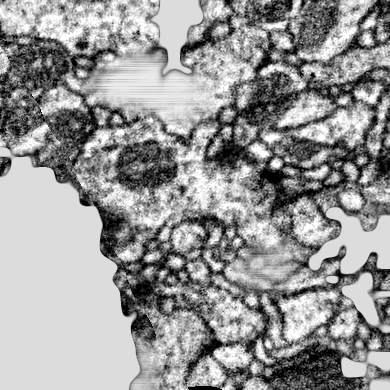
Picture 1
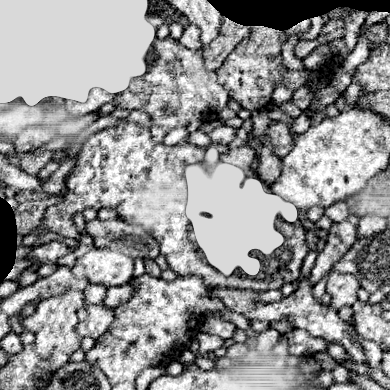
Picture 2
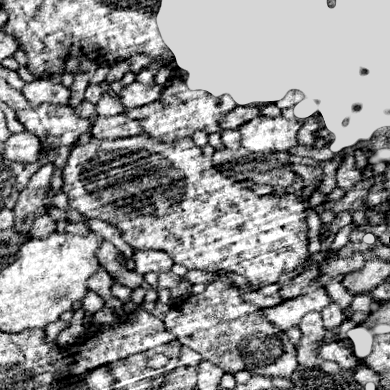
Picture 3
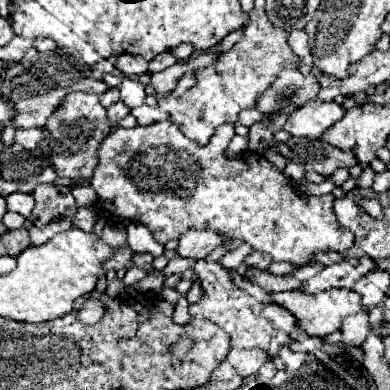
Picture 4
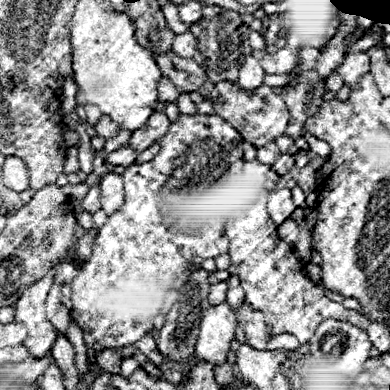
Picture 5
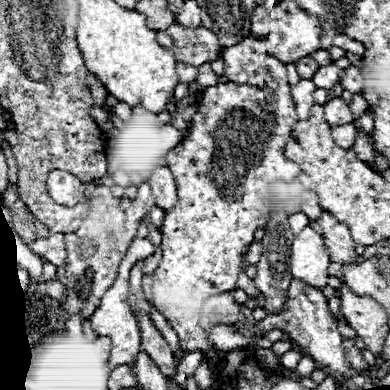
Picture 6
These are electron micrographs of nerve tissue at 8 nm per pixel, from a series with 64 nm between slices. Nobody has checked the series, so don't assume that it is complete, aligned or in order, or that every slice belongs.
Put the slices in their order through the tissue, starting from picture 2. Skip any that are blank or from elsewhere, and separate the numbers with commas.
2, 3, 5, 6, 4, 1

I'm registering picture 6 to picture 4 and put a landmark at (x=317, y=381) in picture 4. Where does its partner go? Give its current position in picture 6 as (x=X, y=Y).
(x=42, y=324)

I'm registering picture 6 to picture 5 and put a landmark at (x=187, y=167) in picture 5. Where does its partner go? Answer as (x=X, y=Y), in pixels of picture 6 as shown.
(x=227, y=137)

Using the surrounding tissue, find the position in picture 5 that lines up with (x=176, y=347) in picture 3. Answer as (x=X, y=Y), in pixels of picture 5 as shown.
(x=25, y=194)

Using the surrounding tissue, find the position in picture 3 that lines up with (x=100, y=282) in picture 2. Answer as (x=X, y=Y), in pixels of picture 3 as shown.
(x=266, y=122)

